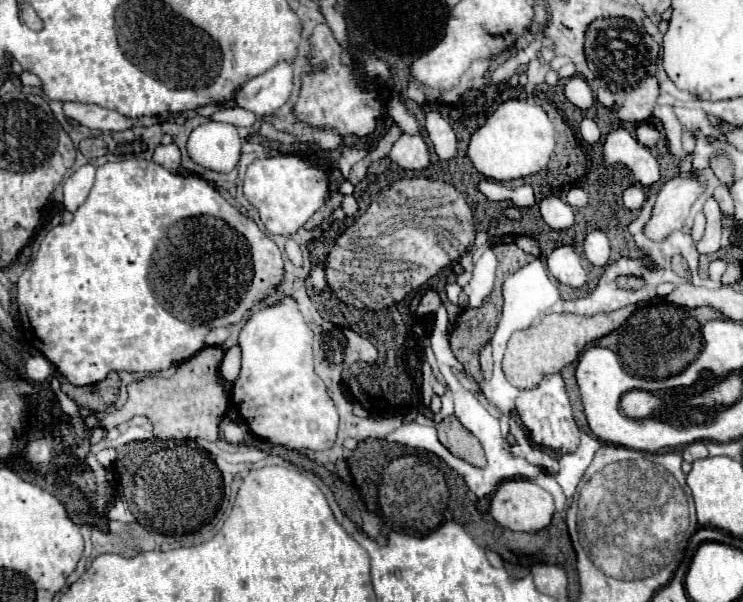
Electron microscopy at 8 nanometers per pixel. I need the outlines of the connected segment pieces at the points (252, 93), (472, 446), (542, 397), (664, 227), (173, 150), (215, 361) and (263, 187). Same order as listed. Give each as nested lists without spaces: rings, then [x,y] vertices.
[[[286,62],[276,64],[272,70],[248,80],[236,94],[236,104],[254,112],[258,118],[276,112],[294,90],[292,66]]]
[[[456,416],[442,420],[436,428],[440,434],[440,442],[444,442],[444,446],[454,456],[458,456],[478,468],[486,466],[486,456],[484,456],[484,450],[480,448],[478,438],[470,430],[466,430]]]
[[[550,374],[544,376],[542,382],[532,388],[532,390],[522,390],[516,398],[516,412],[524,424],[524,428],[528,430],[530,442],[538,448],[550,448],[556,450],[560,454],[568,454],[574,452],[580,444],[580,430],[574,422],[572,416],[572,406],[564,388],[564,380],[560,374]]]
[[[674,176],[668,180],[658,192],[652,216],[644,226],[644,236],[650,240],[662,240],[668,234],[680,230],[686,222],[686,206],[690,206],[702,192],[704,188],[696,182],[694,176]]]
[[[160,144],[156,146],[152,160],[158,162],[158,164],[162,164],[164,168],[176,172],[180,168],[180,150],[178,150],[178,146],[172,146],[172,144]]]
[[[206,346],[192,358],[184,360],[172,378],[146,376],[138,382],[128,384],[128,402],[116,420],[128,420],[132,416],[144,416],[152,424],[156,438],[204,438],[210,442],[218,440],[218,424],[226,412],[226,390],[218,376],[218,366],[222,362],[222,348]]]
[[[278,154],[268,158],[256,158],[244,176],[244,196],[258,212],[262,224],[270,234],[292,236],[306,220],[328,202],[328,174],[312,160],[296,154]]]

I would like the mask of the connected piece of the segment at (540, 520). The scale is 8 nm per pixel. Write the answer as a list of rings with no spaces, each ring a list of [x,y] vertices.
[[[532,480],[502,482],[496,490],[496,494],[492,496],[492,504],[490,504],[490,514],[498,524],[502,524],[504,528],[510,528],[510,530],[520,530],[520,532],[538,532],[538,530],[546,528],[552,522],[554,512],[556,512],[556,508],[554,508],[552,494],[546,492],[544,488],[536,486]]]

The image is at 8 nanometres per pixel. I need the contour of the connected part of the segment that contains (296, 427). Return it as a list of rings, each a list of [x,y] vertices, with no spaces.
[[[292,298],[254,312],[238,338],[242,370],[234,382],[232,398],[256,436],[292,450],[328,450],[338,432],[336,406],[314,372],[312,340],[314,334]]]

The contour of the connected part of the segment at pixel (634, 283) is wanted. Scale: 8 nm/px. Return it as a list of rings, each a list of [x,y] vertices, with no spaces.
[[[620,276],[616,282],[618,282],[618,286],[624,288],[624,290],[638,290],[638,288],[644,286],[644,280],[640,280],[640,278],[636,278],[636,276]]]

